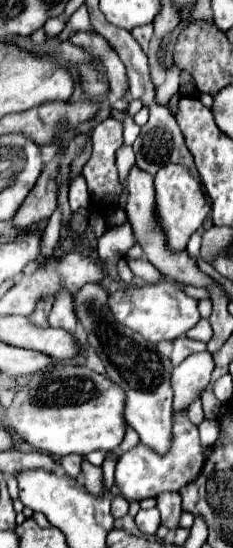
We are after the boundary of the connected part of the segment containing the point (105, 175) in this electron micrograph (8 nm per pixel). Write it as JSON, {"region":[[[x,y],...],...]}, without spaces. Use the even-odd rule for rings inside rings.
{"region":[[[109,117],[93,129],[93,155],[83,167],[83,179],[87,181],[91,199],[99,205],[105,197],[113,203],[121,191],[115,167],[115,151],[123,145],[121,121]]]}

